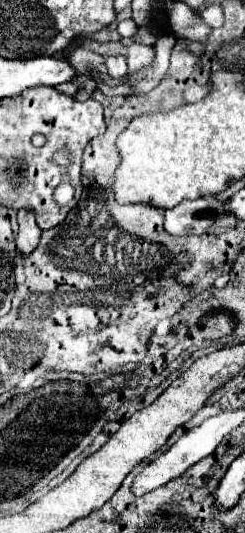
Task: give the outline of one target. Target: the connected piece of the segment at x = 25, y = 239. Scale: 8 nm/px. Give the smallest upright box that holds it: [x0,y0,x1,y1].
[17,210,41,256]

